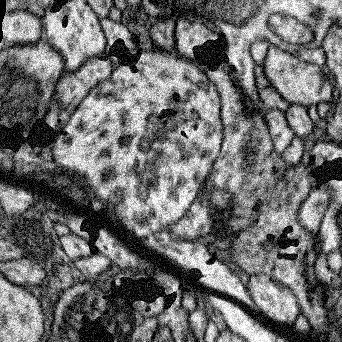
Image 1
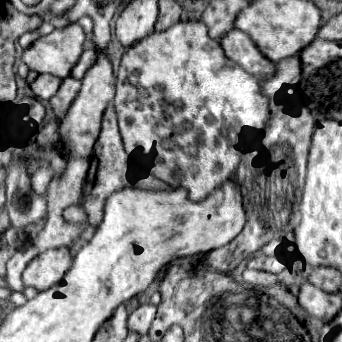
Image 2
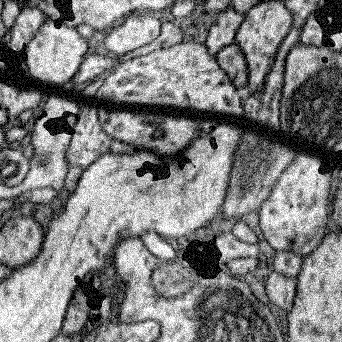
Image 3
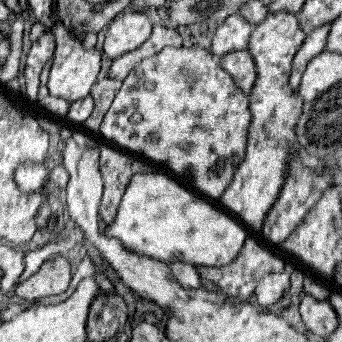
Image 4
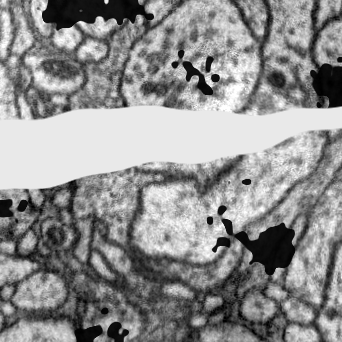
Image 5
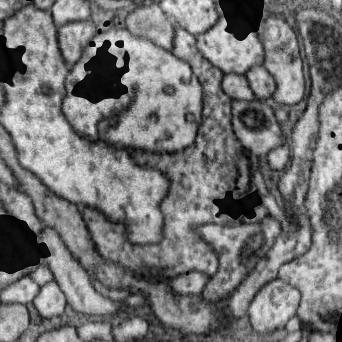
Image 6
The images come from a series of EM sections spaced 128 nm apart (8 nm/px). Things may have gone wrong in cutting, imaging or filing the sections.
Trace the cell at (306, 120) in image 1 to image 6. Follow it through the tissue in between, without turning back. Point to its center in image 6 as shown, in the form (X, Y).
(262, 84)

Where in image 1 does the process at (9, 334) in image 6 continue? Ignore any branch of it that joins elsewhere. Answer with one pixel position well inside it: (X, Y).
(27, 272)

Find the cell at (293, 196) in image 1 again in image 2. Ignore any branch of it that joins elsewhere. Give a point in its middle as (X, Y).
(40, 182)

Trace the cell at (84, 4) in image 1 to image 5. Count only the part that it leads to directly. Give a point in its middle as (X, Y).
(181, 222)

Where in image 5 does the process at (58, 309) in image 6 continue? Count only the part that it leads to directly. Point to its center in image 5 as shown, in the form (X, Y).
(257, 308)

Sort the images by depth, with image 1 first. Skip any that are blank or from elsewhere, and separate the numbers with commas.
1, 2, 3, 4, 5, 6

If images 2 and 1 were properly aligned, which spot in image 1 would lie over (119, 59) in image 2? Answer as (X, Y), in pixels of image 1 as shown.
(218, 81)

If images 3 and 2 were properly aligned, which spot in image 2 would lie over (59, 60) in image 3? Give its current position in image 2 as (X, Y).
(72, 51)

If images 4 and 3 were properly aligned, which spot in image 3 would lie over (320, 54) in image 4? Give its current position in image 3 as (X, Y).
(305, 43)

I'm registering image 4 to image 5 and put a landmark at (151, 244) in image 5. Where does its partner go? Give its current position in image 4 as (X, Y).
(151, 231)

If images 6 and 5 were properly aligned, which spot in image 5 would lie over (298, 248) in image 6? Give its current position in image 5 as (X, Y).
(20, 247)

